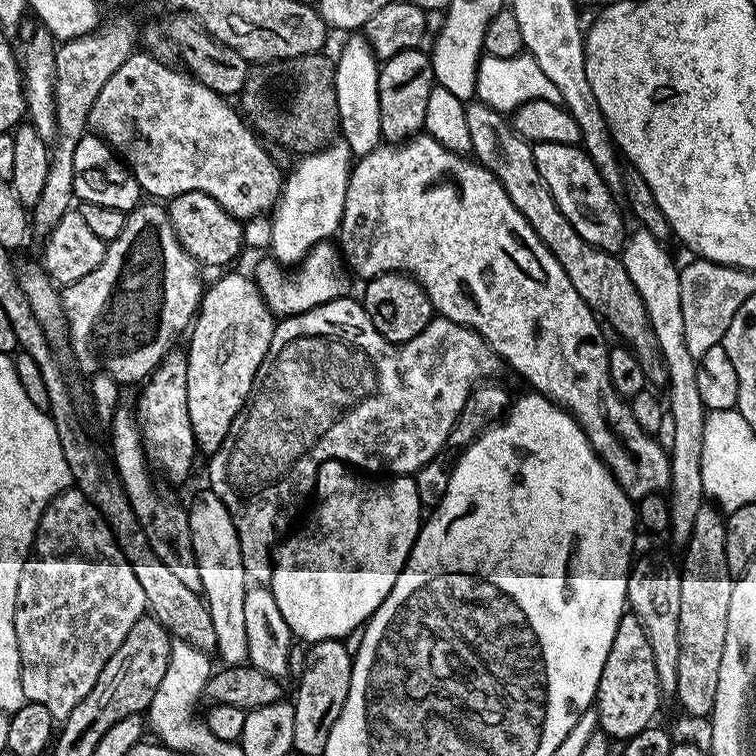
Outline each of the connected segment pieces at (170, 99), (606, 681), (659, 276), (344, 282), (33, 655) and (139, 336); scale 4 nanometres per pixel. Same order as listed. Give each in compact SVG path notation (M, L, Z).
M137 50L133 52L130 58L126 58L126 62L122 62L122 66L118 66L118 70L114 70L114 74L110 74L110 82L106 82L106 86L102 86L102 94L98 94L98 98L88 115L89 129L99 136L128 165L129 172L132 173L132 177L138 182L141 193L145 197L155 198L160 202L167 202L172 197L178 194L186 194L187 192L210 194L210 198L214 198L214 202L218 202L218 206L222 206L233 218L241 222L247 222L253 220L255 216L271 213L277 205L277 200L280 199L282 172L280 174L279 166L272 161L271 154L263 148L265 145L262 143L261 137L249 127L243 115L233 105L233 109L228 105L231 103L225 97L197 83L187 71L181 70L179 67L176 67L177 69L171 68L170 65L164 63L168 62L157 58L148 50Z
M625 614L614 630L614 646L606 654L606 666L602 666L602 678L596 687L594 707L599 731L616 742L627 742L649 727L660 708L662 697L658 682L658 669L654 666L654 650L642 630L642 622L631 614Z
M636 226L627 233L624 246L622 249L622 259L626 266L626 274L630 278L630 282L634 282L634 290L638 290L638 294L642 298L642 302L646 306L646 314L650 318L650 326L654 330L654 334L658 338L658 346L660 353L664 359L664 365L668 371L668 383L666 388L668 391L668 404L666 400L666 408L672 411L670 421L672 423L672 442L670 445L670 459L672 462L672 482L670 485L670 495L668 503L670 507L670 526L668 536L679 546L687 545L690 534L693 532L694 519L697 518L698 510L706 502L702 482L702 446L704 421L706 417L706 409L702 402L702 394L698 394L698 378L696 377L696 361L690 354L690 350L686 350L686 330L682 326L682 290L680 289L680 268L678 264L672 261L672 256L667 252L665 245L661 241L654 238L654 234L650 234L650 230Z
M329 241L320 242L307 253L298 273L290 276L274 258L265 256L252 270L253 277L260 287L264 300L273 315L283 318L297 316L306 310L324 305L328 301L345 299L351 292L352 274L343 261L340 250Z
M71 488L60 492L46 506L46 510L40 519L40 525L36 531L36 540L32 544L32 550L28 561L22 566L22 574L18 578L18 594L16 595L16 609L14 610L14 634L18 638L18 654L20 655L20 677L22 678L22 690L25 701L29 704L41 704L50 710L53 721L62 722L94 690L94 682L98 682L98 674L106 666L108 659L126 642L126 634L130 634L130 626L138 622L146 615L148 603L146 602L145 591L142 590L141 583L135 580L134 571L130 568L130 562L123 556L119 549L115 534L111 532L110 526L104 520L102 514L93 504L85 498L77 488Z
M144 202L141 203L134 211L127 213L122 226L122 234L118 234L118 238L114 238L104 249L104 261L94 270L90 270L90 274L86 274L86 278L78 278L78 282L67 285L61 291L62 306L66 314L66 322L68 323L68 352L70 356L76 359L76 364L82 371L87 374L95 374L105 372L110 374L110 378L114 378L121 386L128 386L135 380L139 382L147 381L148 377L162 362L164 355L173 351L176 339L180 335L185 335L186 329L193 323L194 317L200 311L200 299L204 297L206 287L205 281L200 281L201 265L197 264L194 257L186 254L186 250L178 242L178 238L174 234L174 226L170 226L170 218L168 217L168 209L160 202Z

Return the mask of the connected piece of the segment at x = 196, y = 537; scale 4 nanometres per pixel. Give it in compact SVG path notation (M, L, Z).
M204 488L192 500L188 508L191 546L195 552L199 577L202 580L201 595L213 619L217 657L225 667L243 667L248 661L249 647L246 637L243 603L249 583L242 563L241 543L237 528L225 503L210 488Z

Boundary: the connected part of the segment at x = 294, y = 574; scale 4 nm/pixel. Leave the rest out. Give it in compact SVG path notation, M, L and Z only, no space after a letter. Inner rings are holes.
M327 460L326 462L322 462L322 466L316 475L316 487L314 489L314 500L320 503L316 508L316 517L297 536L289 535L287 538L281 539L274 552L270 587L274 598L278 602L278 610L282 610L282 618L286 618L286 626L290 626L293 637L297 641L307 642L309 645L314 645L320 640L344 640L348 638L348 635L355 628L356 631L363 629L369 618L378 610L378 606L382 606L386 594L390 594L390 590L394 586L398 574L404 568L404 563L408 561L408 555L414 546L416 536L420 533L420 525L422 523L420 511L422 511L422 505L418 498L418 486L411 475L392 476L385 479L388 480L385 484L379 484L376 481L379 479L369 478L364 474L355 476L352 472L355 471L349 465L345 464L343 460Z

